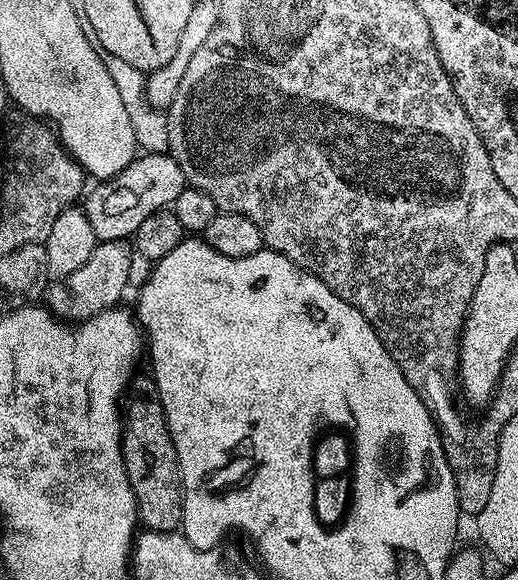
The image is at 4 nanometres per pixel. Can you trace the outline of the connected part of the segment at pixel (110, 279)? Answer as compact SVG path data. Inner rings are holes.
M101 240L96 245L94 254L86 258L86 263L74 274L49 283L46 289L46 307L58 320L79 322L88 320L108 308L115 308L121 303L124 291L129 291L130 258L134 248L128 240Z

